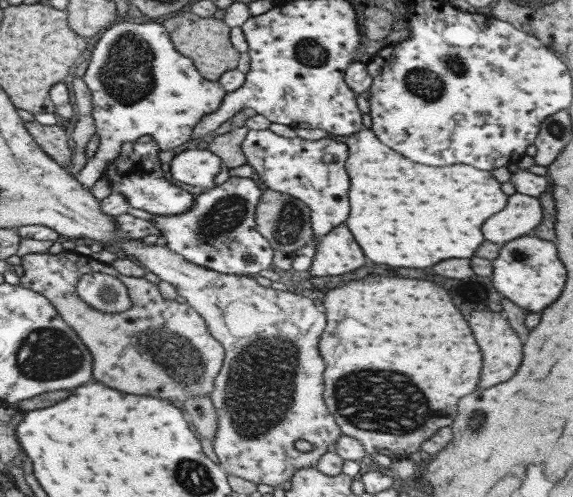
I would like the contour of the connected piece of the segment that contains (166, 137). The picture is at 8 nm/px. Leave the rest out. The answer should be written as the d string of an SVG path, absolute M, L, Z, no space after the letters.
M149 19L118 20L93 42L90 63L83 79L93 94L93 115L100 145L93 158L75 177L86 187L92 188L103 176L111 160L120 156L122 144L136 143L144 135L151 136L159 150L169 150L184 144L196 121L214 112L223 101L225 90L218 81L206 80L195 69L192 60L174 50L166 29Z

